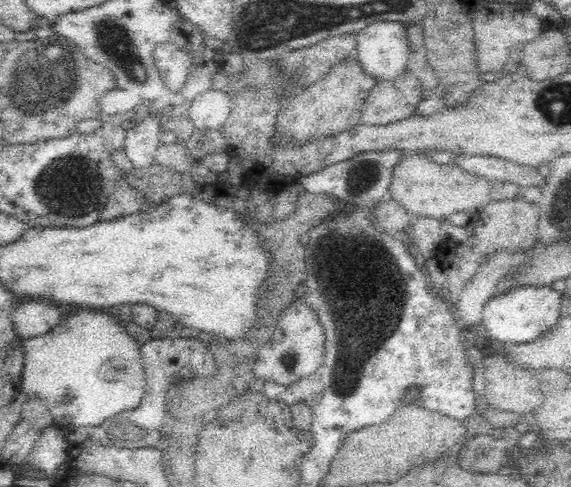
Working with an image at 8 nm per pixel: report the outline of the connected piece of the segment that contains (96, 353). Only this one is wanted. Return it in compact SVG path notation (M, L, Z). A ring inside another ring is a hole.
M81 310L65 320L61 320L51 332L23 341L23 372L20 390L28 396L40 398L52 414L57 427L99 426L103 420L124 410L133 410L145 394L144 363L141 344L131 338L125 328L105 312ZM107 364L107 372L101 368Z

